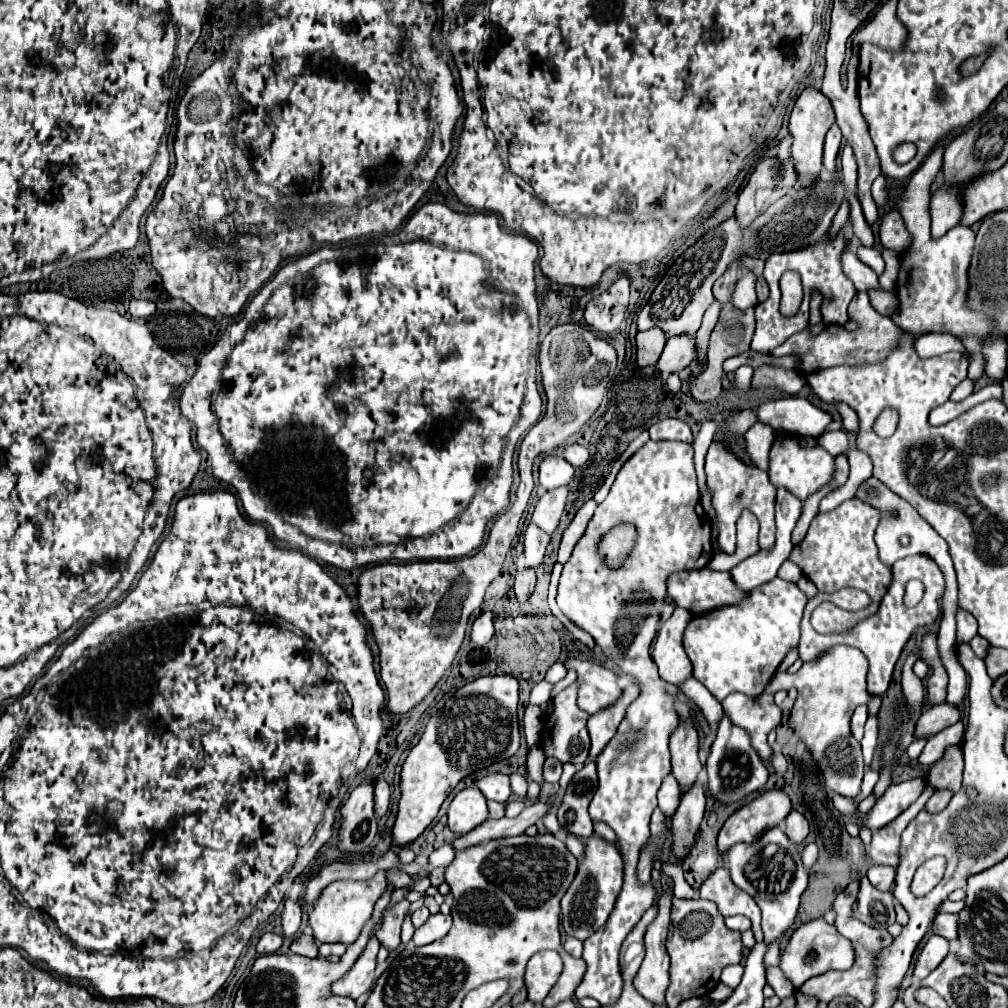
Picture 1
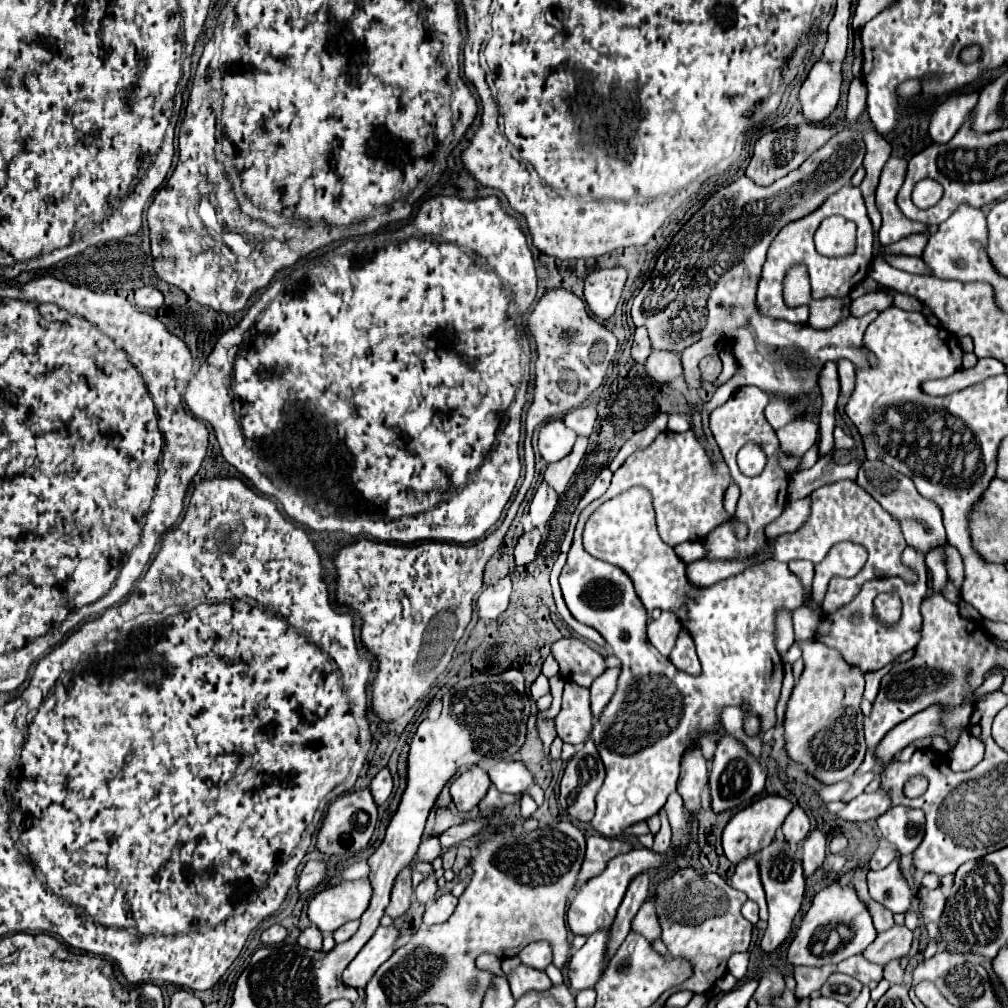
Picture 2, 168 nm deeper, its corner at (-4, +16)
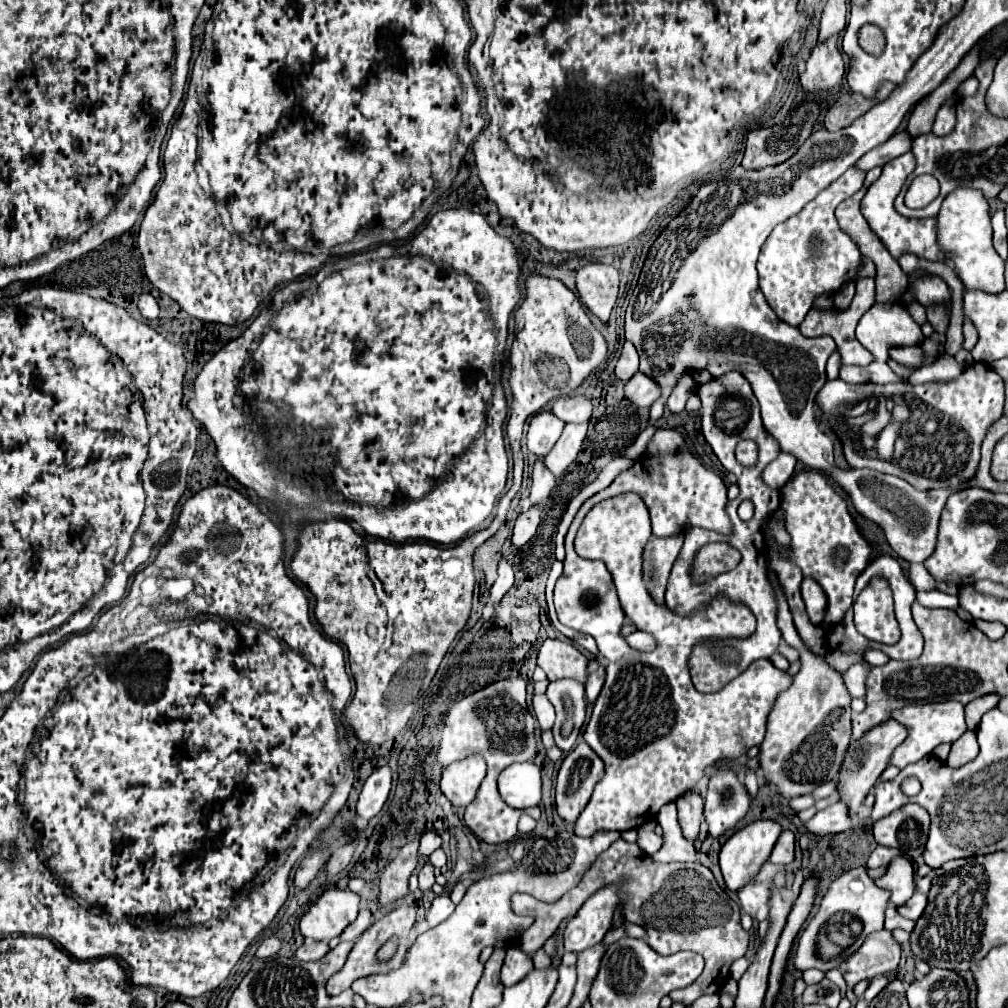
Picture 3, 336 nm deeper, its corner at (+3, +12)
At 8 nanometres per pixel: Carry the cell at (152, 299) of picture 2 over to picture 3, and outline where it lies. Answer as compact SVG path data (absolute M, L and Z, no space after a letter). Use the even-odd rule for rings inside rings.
M141 294L139 298L139 312L143 314L143 318L157 318L159 314L159 306L157 306L157 300L151 296L151 294Z

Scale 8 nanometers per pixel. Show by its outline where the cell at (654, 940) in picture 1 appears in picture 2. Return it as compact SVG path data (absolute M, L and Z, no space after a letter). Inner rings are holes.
M646 900L642 904L642 908L638 910L638 914L632 920L632 932L642 934L646 940L654 940L660 936L660 922L658 916L654 912L654 904L650 900Z

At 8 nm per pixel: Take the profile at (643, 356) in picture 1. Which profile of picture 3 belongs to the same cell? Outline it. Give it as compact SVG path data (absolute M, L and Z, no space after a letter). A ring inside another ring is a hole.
M627 340L623 344L623 350L621 350L621 358L617 360L617 366L615 366L615 376L623 382L627 382L635 372L639 370L639 354L635 350L635 346Z

